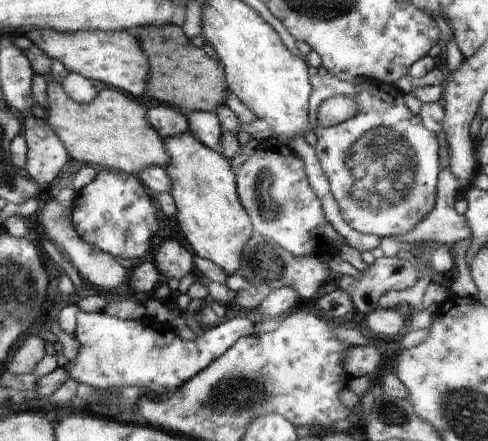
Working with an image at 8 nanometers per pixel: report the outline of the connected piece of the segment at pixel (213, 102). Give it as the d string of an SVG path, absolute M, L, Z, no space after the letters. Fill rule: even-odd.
M173 24L166 26L142 26L132 31L140 42L140 48L147 54L150 74L148 76L146 95L161 102L161 104L173 107L178 106L183 112L208 111L216 113L216 108L225 102L227 96L227 84L224 78L224 65L220 60L210 57L202 48L194 46L182 27Z

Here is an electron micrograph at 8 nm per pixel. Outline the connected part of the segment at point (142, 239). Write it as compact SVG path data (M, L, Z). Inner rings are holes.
M99 168L96 178L76 192L70 209L70 219L79 236L118 258L140 260L150 248L146 230L158 226L156 206L146 188L132 174L108 172L108 169Z

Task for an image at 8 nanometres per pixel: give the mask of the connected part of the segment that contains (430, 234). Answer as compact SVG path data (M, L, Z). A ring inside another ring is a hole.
M450 166L444 167L438 178L436 204L426 214L416 229L408 234L398 234L395 239L404 244L439 243L454 245L459 240L470 238L472 229L468 226L465 215L460 215L454 205L457 192L461 189L458 178L450 172Z

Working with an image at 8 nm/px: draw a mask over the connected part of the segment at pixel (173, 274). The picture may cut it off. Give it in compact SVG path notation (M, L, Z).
M173 238L162 242L153 260L164 280L170 278L180 280L186 274L190 274L194 268L194 262L192 262L192 256L188 254L188 250L184 246L180 246L178 241Z

